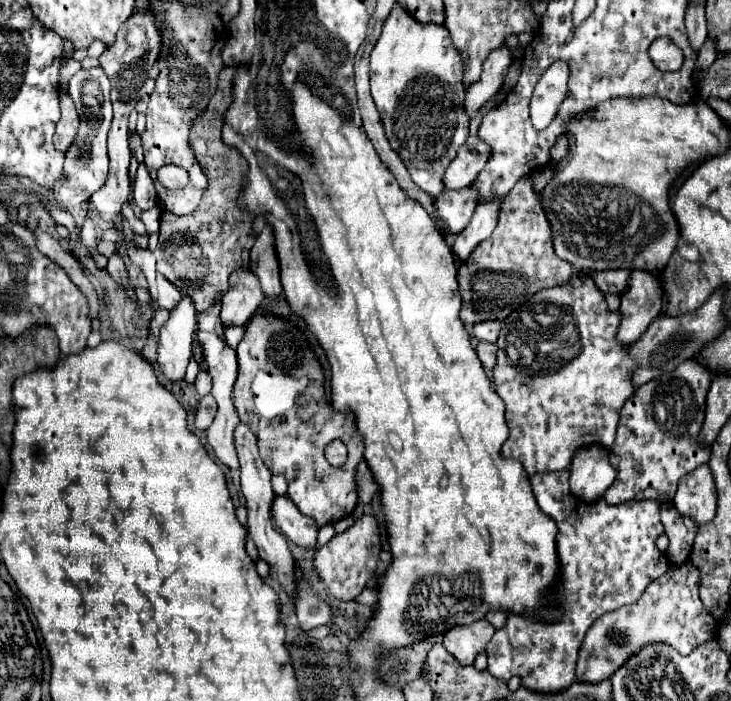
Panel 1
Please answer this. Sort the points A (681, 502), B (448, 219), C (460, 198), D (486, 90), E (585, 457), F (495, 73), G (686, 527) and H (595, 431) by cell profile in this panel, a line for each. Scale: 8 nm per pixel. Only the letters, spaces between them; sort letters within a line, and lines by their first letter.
A
B C
D F
E
G
H

